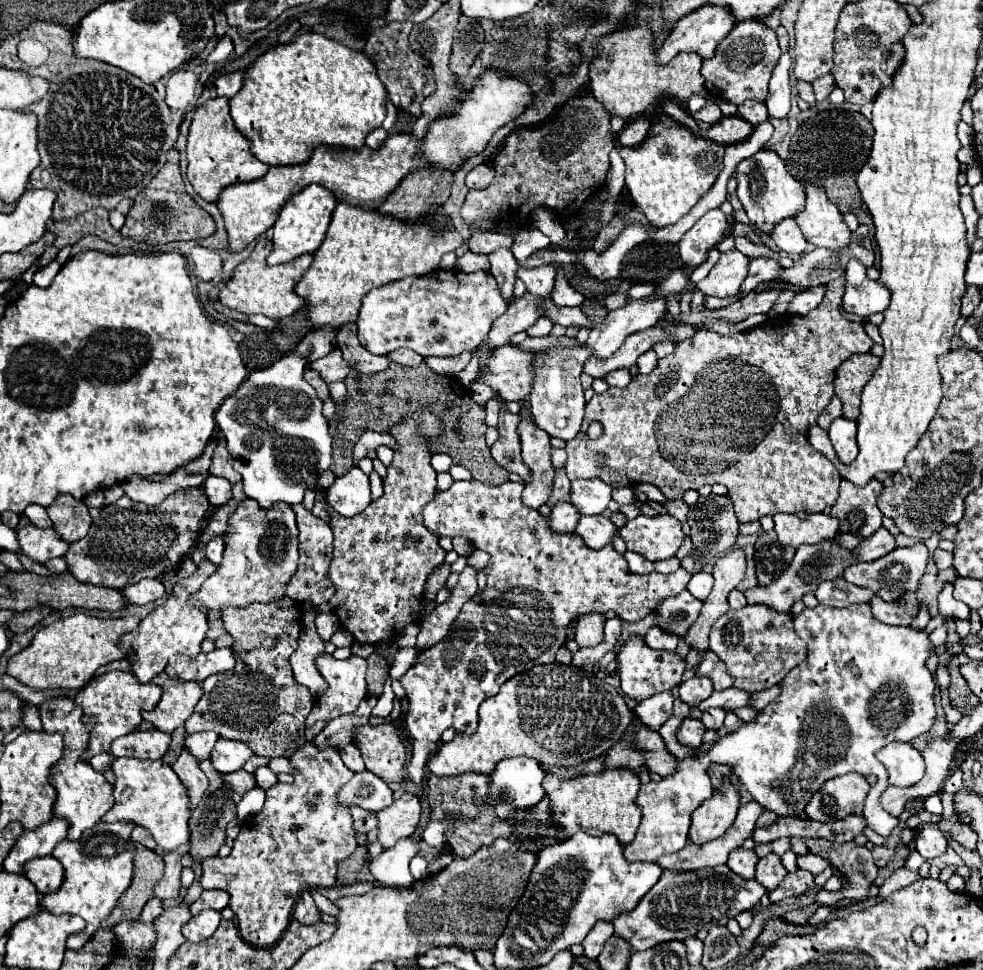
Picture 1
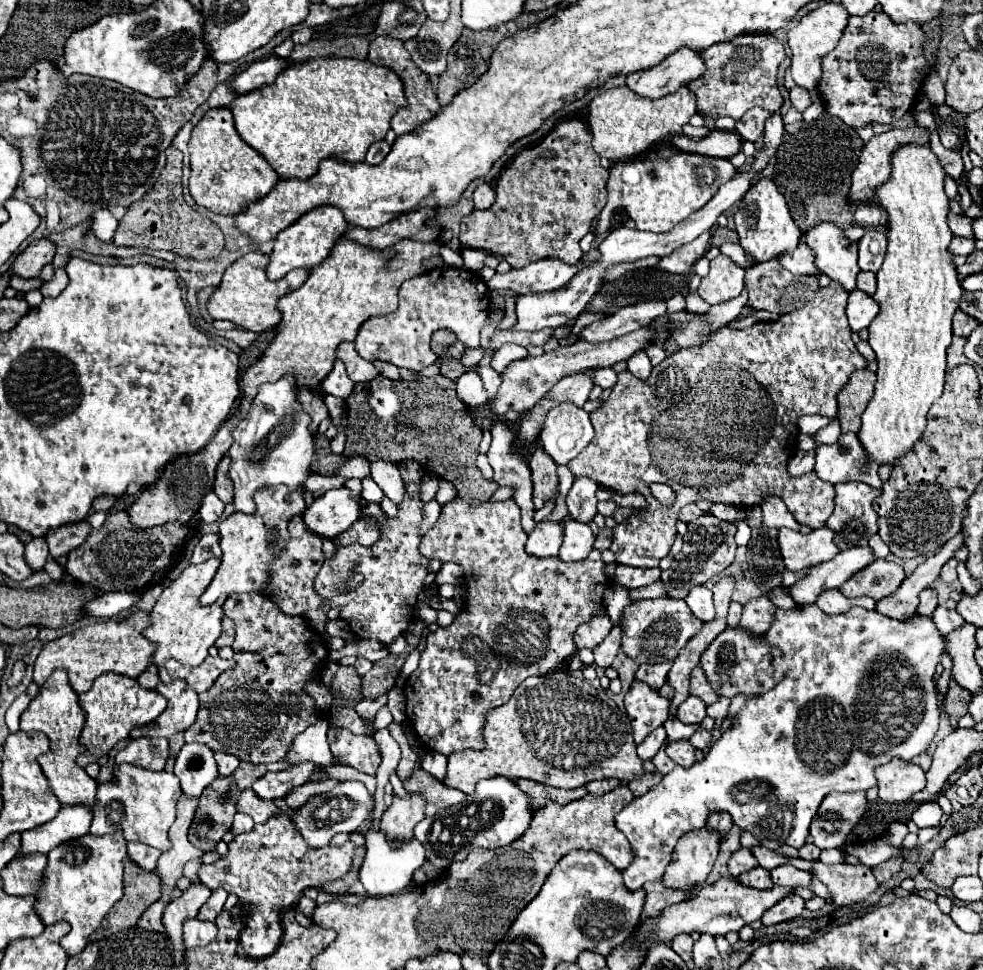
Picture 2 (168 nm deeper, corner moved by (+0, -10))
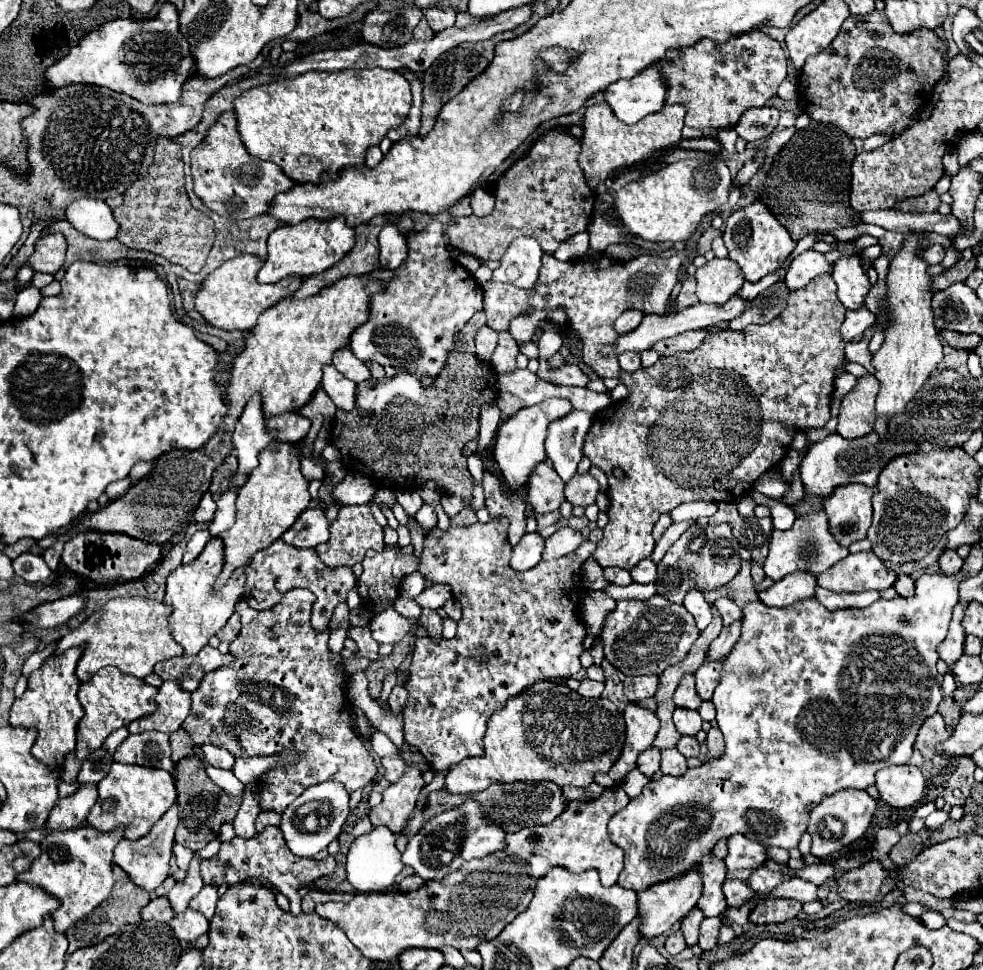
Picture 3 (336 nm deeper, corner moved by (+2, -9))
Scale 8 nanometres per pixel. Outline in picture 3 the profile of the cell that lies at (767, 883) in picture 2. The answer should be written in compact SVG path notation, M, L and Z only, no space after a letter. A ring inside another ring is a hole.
M726 881L722 885L722 891L724 891L728 907L742 907L754 895L754 891L746 885L746 881Z

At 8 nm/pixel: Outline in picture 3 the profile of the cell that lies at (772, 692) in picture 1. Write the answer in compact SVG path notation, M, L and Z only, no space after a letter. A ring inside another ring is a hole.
M710 729L708 731L706 745L708 745L708 755L706 755L704 763L708 763L708 761L724 755L724 737L722 737L722 733L718 729Z

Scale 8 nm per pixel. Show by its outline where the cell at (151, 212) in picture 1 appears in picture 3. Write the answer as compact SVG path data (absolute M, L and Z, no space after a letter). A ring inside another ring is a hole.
M158 139L154 147L154 163L148 173L136 179L124 193L124 203L114 209L114 219L120 225L118 241L130 249L150 251L178 263L190 273L198 273L214 243L214 221L192 207L184 187L184 163L180 145L172 139Z

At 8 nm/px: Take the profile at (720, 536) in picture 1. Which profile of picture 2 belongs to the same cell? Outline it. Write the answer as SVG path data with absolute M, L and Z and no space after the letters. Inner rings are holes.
M702 514L696 520L692 520L688 524L688 532L684 534L682 552L676 556L670 570L662 572L662 580L666 588L670 588L670 598L686 598L686 594L694 586L700 586L714 578L716 574L720 574L722 570L726 570L732 564L736 552L734 534L736 526L732 522L724 522L712 514Z

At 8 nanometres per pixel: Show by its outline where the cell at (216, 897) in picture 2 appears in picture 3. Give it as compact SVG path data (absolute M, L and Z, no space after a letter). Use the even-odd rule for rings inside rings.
M204 885L202 891L196 895L196 899L190 901L190 907L204 913L208 919L212 919L216 901L218 901L218 887L216 885Z

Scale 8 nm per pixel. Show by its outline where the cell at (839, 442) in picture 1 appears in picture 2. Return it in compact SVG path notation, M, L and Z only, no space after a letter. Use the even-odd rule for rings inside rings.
M842 434L836 444L816 448L814 470L822 480L828 480L830 484L858 480L874 488L882 488L878 466L866 460L856 434Z

